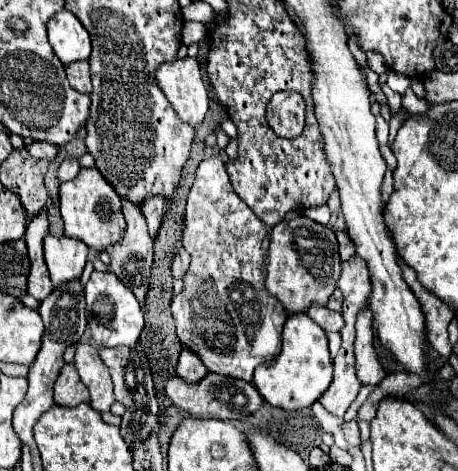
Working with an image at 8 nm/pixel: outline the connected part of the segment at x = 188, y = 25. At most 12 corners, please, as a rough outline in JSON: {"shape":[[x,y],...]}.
{"shape":[[184,22],[181,41],[189,46],[204,39],[199,22]]}

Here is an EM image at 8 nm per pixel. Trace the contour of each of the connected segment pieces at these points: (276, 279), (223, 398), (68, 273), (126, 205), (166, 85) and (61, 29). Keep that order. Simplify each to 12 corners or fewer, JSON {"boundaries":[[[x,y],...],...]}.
{"boundaries":[[[309,217],[271,229],[267,291],[287,313],[327,305],[341,259]],[[209,373],[189,387],[175,375],[165,393],[177,407],[221,421],[263,405],[253,383]],[[67,235],[43,239],[53,285],[83,273],[89,247]],[[123,201],[125,235],[105,251],[109,269],[143,305],[153,239],[137,205]],[[163,63],[157,81],[177,117],[197,127],[209,107],[199,63]],[[65,9],[47,23],[63,65],[89,59],[91,37]]]}

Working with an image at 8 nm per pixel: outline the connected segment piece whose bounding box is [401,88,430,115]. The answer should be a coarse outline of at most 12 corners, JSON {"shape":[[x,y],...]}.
{"shape":[[409,88],[402,95],[402,107],[410,114],[423,114],[429,103]]}

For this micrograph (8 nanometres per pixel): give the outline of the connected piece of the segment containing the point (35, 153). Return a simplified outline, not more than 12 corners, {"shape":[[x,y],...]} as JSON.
{"shape":[[33,141],[25,145],[31,157],[53,159],[57,147]]}

